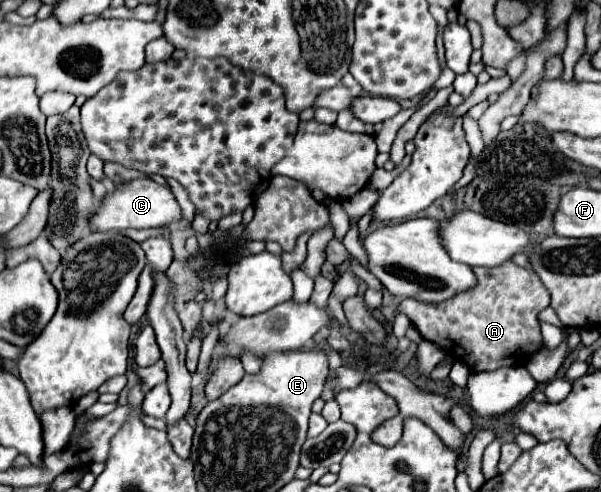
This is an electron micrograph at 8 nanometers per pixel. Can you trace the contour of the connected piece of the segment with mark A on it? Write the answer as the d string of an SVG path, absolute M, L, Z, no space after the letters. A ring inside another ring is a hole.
M504 262L494 268L472 268L476 274L476 286L460 292L444 302L438 304L426 304L414 298L406 298L400 302L398 310L404 312L412 324L418 328L418 332L430 340L442 346L448 354L454 354L460 362L464 362L472 372L484 372L484 370L496 370L500 366L526 366L526 362L542 348L542 336L540 336L540 324L538 324L538 312L544 310L550 304L550 294L544 288L544 284L538 280L538 276L532 270L520 268L512 262Z

